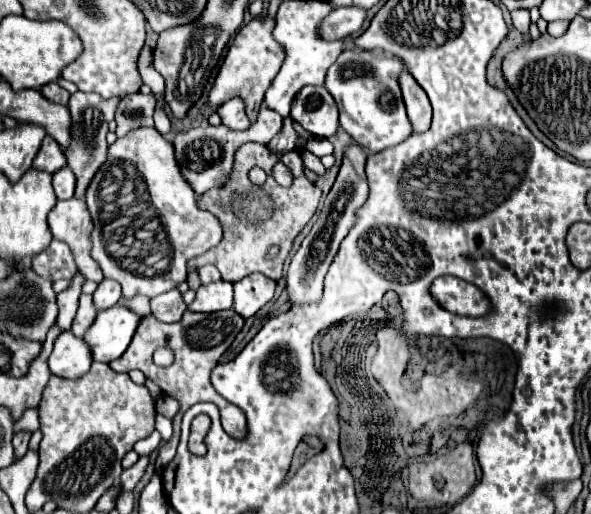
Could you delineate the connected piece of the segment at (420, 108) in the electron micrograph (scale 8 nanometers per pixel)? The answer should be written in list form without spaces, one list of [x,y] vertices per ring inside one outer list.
[[[402,71],[400,87],[402,87],[408,119],[412,123],[412,131],[414,133],[428,131],[430,117],[432,117],[432,107],[430,107],[428,95],[424,93],[424,89],[416,83],[416,79],[408,71]]]

